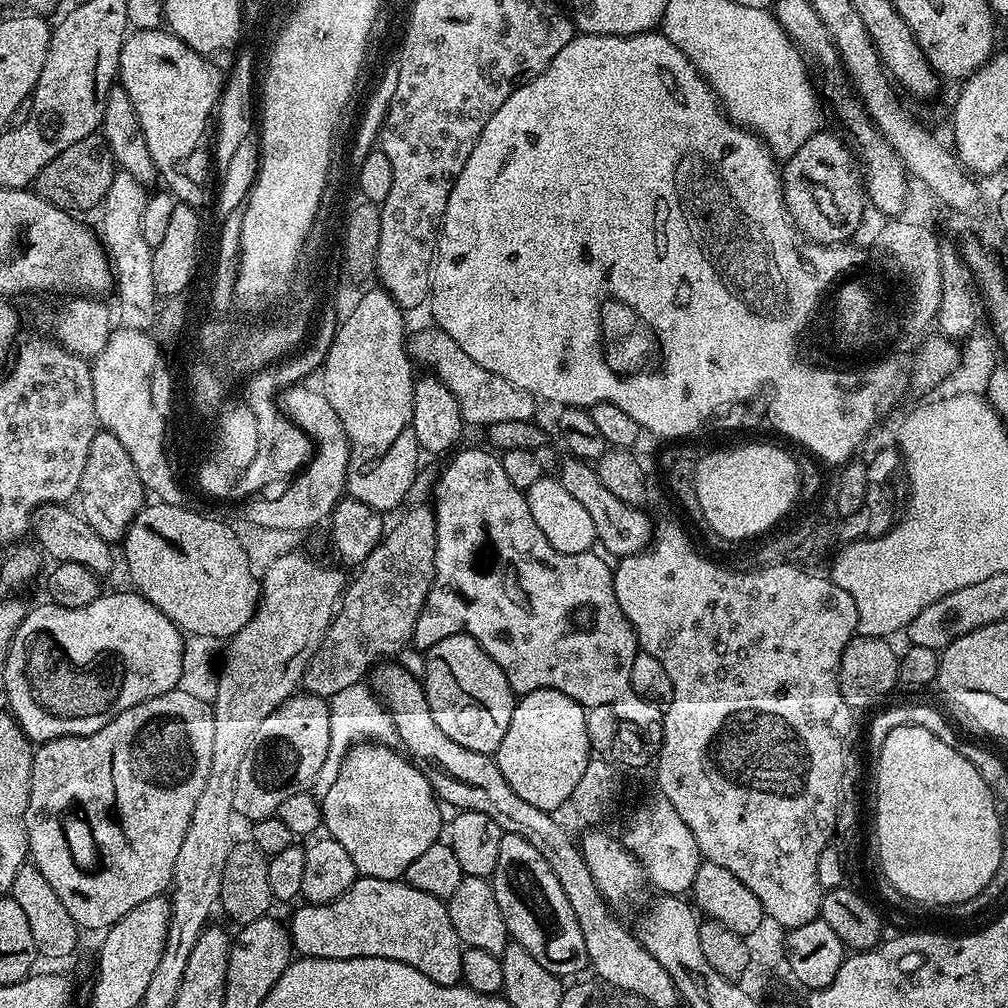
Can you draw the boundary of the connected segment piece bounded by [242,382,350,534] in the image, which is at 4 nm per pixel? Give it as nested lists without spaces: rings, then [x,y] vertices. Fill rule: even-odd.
[[[304,382],[293,384],[291,388],[280,393],[278,403],[284,415],[312,440],[314,445],[312,459],[287,485],[288,492],[282,493],[277,500],[256,498],[244,504],[246,506],[242,510],[242,516],[257,526],[303,533],[304,528],[312,528],[320,523],[323,525],[331,517],[334,505],[345,495],[350,445],[344,427],[338,414],[334,414],[334,406],[330,406],[330,402],[324,397],[323,391],[316,389],[315,392],[307,386],[308,384]]]

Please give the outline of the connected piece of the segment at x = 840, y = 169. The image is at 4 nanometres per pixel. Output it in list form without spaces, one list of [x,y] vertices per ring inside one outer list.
[[[821,130],[808,138],[792,156],[787,157],[785,164],[788,165],[783,165],[784,206],[788,209],[793,224],[802,229],[803,235],[809,241],[843,245],[860,228],[860,219],[864,216],[864,204],[866,208],[866,188],[862,183],[857,161],[856,164],[852,161],[853,149],[849,148],[834,133]]]

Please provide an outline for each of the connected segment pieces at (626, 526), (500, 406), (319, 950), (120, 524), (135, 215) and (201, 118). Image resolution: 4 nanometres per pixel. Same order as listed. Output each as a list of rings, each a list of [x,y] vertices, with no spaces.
[[[575,458],[567,459],[559,461],[559,482],[562,486],[566,486],[566,490],[570,490],[570,494],[574,494],[574,498],[578,498],[578,502],[582,502],[582,506],[586,506],[590,518],[594,518],[597,541],[604,544],[606,550],[610,550],[613,558],[633,556],[635,552],[644,551],[651,544],[654,535],[654,523],[652,524],[651,518],[643,512],[645,509],[614,498],[614,494],[610,494],[610,490],[602,486],[591,463]]]
[[[429,326],[421,332],[416,332],[407,337],[406,347],[408,355],[412,357],[417,365],[425,364],[427,371],[433,376],[437,376],[454,394],[458,406],[462,410],[462,418],[465,425],[481,424],[487,426],[494,422],[510,422],[511,420],[531,420],[537,414],[533,393],[522,390],[506,378],[486,370],[486,366],[478,366],[450,334],[446,334],[440,328]]]
[[[357,875],[346,894],[325,904],[301,905],[286,924],[292,947],[301,957],[390,958],[414,966],[414,970],[442,986],[461,983],[464,948],[450,922],[447,903],[434,894],[414,890],[403,878],[387,880]]]
[[[100,430],[90,442],[90,454],[86,454],[86,468],[82,470],[82,482],[78,493],[78,511],[85,522],[103,540],[123,541],[132,519],[145,507],[146,489],[130,462],[130,454],[122,450],[122,442],[114,434]]]
[[[117,171],[99,209],[100,228],[98,235],[108,253],[114,277],[114,296],[117,296],[115,311],[125,328],[148,332],[156,320],[158,297],[154,286],[154,262],[152,247],[142,234],[142,210],[146,210],[149,191],[134,174]]]
[[[163,27],[133,31],[124,37],[120,51],[118,84],[134,102],[134,114],[142,122],[159,179],[169,184],[165,185],[179,203],[193,206],[199,205],[200,188],[183,172],[184,163],[195,154],[208,119],[211,121],[217,111],[225,81],[212,62]]]

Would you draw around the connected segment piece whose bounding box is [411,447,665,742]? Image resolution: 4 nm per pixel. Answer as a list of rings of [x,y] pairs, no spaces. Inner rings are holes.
[[[461,447],[451,457],[453,460],[448,465],[444,464],[439,469],[434,489],[434,511],[436,514],[434,582],[430,594],[418,614],[418,622],[412,631],[411,643],[417,644],[421,648],[420,650],[427,650],[433,648],[438,642],[442,642],[442,638],[450,638],[454,634],[472,636],[480,643],[482,650],[486,650],[486,654],[490,654],[490,658],[494,658],[494,662],[498,662],[502,674],[506,674],[506,682],[510,682],[513,693],[523,694],[539,688],[549,688],[574,698],[574,702],[583,704],[585,709],[594,706],[610,706],[610,710],[614,710],[614,714],[618,714],[621,722],[633,724],[648,741],[663,741],[665,709],[650,700],[645,700],[644,697],[637,694],[634,686],[630,686],[630,666],[634,666],[638,645],[630,622],[624,617],[618,606],[618,598],[614,594],[614,582],[612,581],[613,569],[610,567],[609,561],[598,558],[595,551],[583,552],[582,554],[562,554],[558,550],[554,550],[554,546],[550,546],[546,534],[542,534],[542,530],[538,530],[538,522],[534,522],[534,514],[530,514],[527,495],[521,489],[516,488],[514,482],[510,482],[510,478],[506,478],[506,470],[502,470],[500,456],[491,451],[488,451],[489,453],[483,452],[480,448],[463,448]]]

